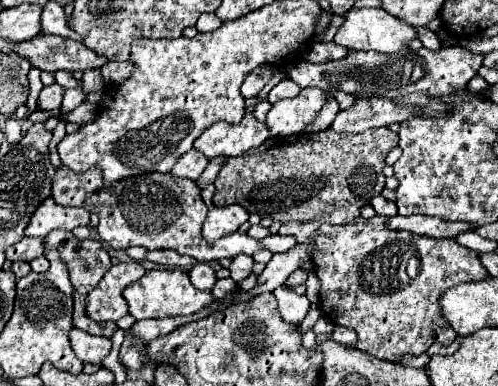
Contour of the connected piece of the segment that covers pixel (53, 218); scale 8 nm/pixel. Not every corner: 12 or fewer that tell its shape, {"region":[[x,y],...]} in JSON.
{"region":[[45,198],[25,236],[45,238],[51,230],[89,224],[89,212]]}

